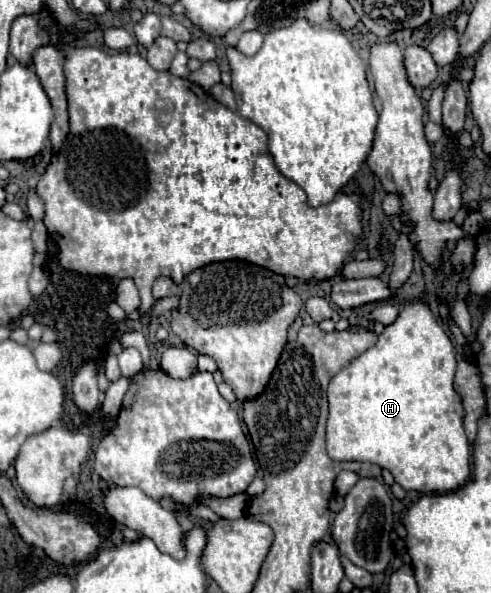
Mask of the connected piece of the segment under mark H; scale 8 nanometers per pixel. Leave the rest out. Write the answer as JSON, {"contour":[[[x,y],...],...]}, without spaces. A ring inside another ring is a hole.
{"contour":[[[424,302],[408,304],[404,308],[404,312],[400,312],[396,322],[384,328],[384,332],[380,334],[374,348],[368,348],[366,352],[362,352],[354,360],[350,360],[350,364],[346,364],[330,380],[330,386],[328,386],[330,414],[328,414],[328,424],[326,424],[326,452],[328,452],[328,456],[332,460],[358,460],[358,462],[378,464],[378,466],[390,470],[394,480],[404,490],[414,490],[414,492],[420,492],[420,494],[458,490],[460,486],[464,486],[468,482],[468,478],[472,474],[472,464],[470,464],[472,452],[470,452],[470,444],[468,444],[468,438],[466,438],[466,432],[464,432],[464,414],[466,412],[464,412],[464,406],[462,406],[462,396],[454,388],[454,376],[456,376],[456,354],[454,354],[454,346],[450,342],[450,336],[444,332],[444,328],[438,324],[438,320],[434,318],[434,314],[430,312],[430,308]]]}

